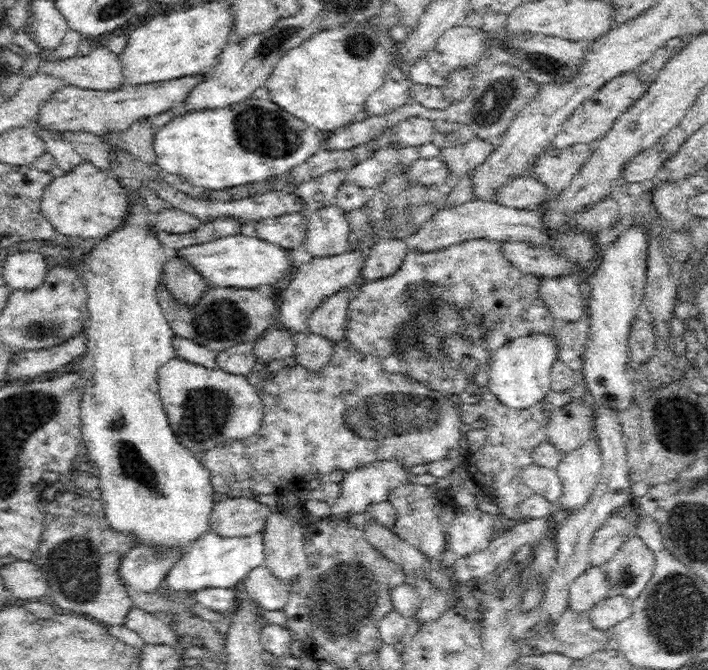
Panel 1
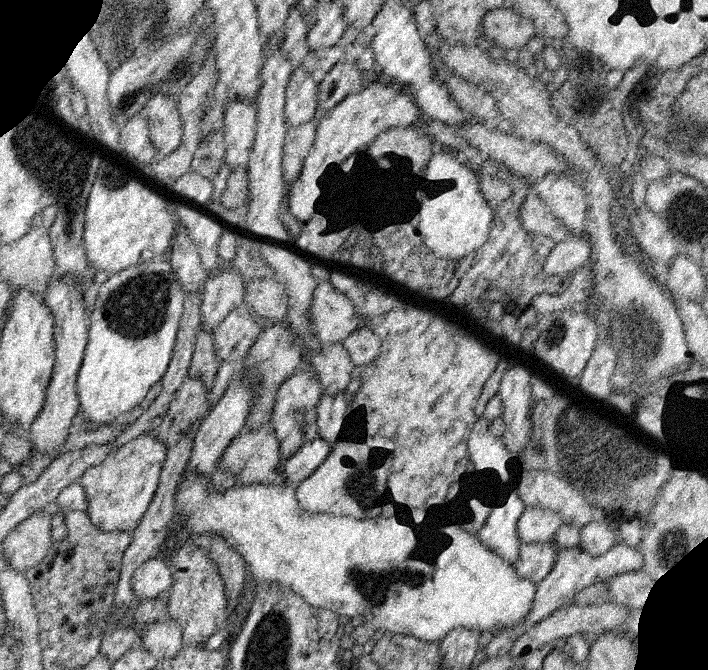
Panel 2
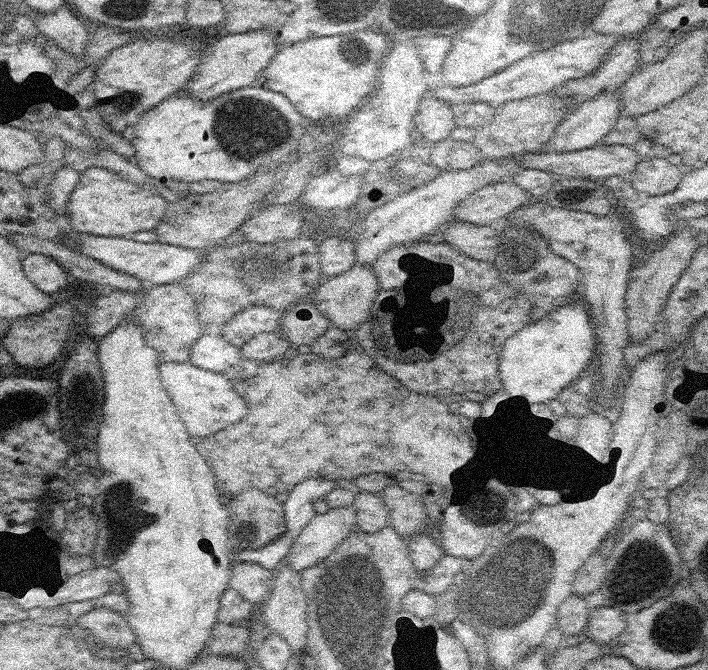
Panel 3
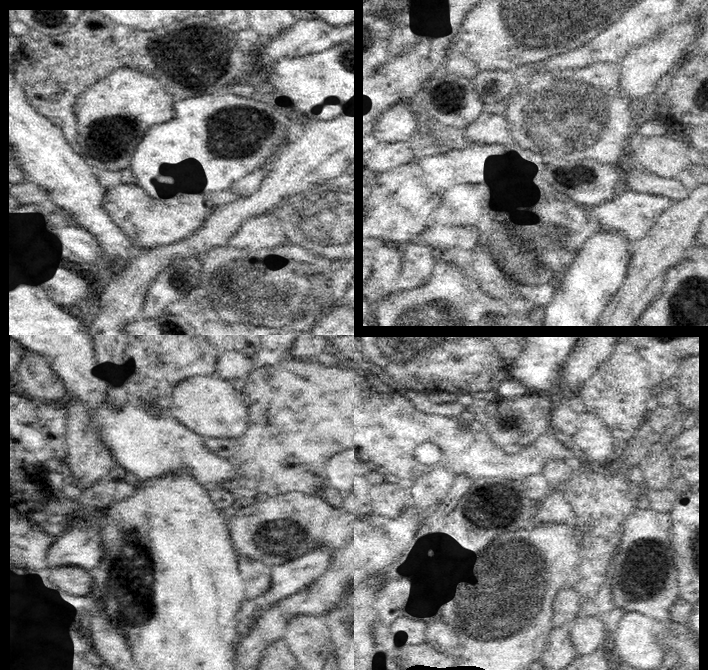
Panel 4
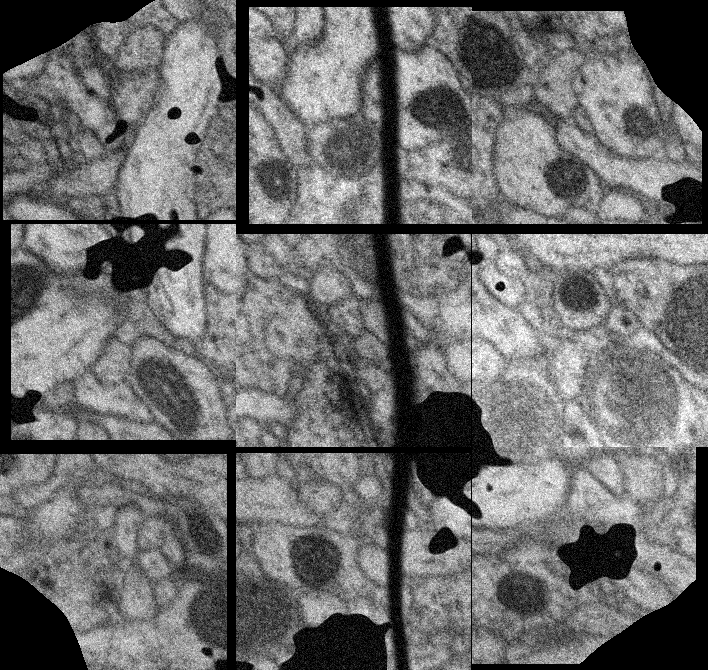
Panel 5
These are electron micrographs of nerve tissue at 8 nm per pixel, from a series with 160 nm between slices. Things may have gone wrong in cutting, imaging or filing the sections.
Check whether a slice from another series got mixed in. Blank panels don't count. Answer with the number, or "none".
none

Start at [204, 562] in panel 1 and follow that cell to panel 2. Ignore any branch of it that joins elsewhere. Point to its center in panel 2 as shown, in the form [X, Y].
[499, 532]

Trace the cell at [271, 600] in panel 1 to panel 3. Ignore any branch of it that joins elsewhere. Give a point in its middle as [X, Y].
[256, 583]

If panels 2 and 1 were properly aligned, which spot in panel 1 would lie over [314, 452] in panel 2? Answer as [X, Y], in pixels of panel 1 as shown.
[211, 355]

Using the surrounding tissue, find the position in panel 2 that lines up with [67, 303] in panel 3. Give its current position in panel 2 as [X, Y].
[194, 563]

